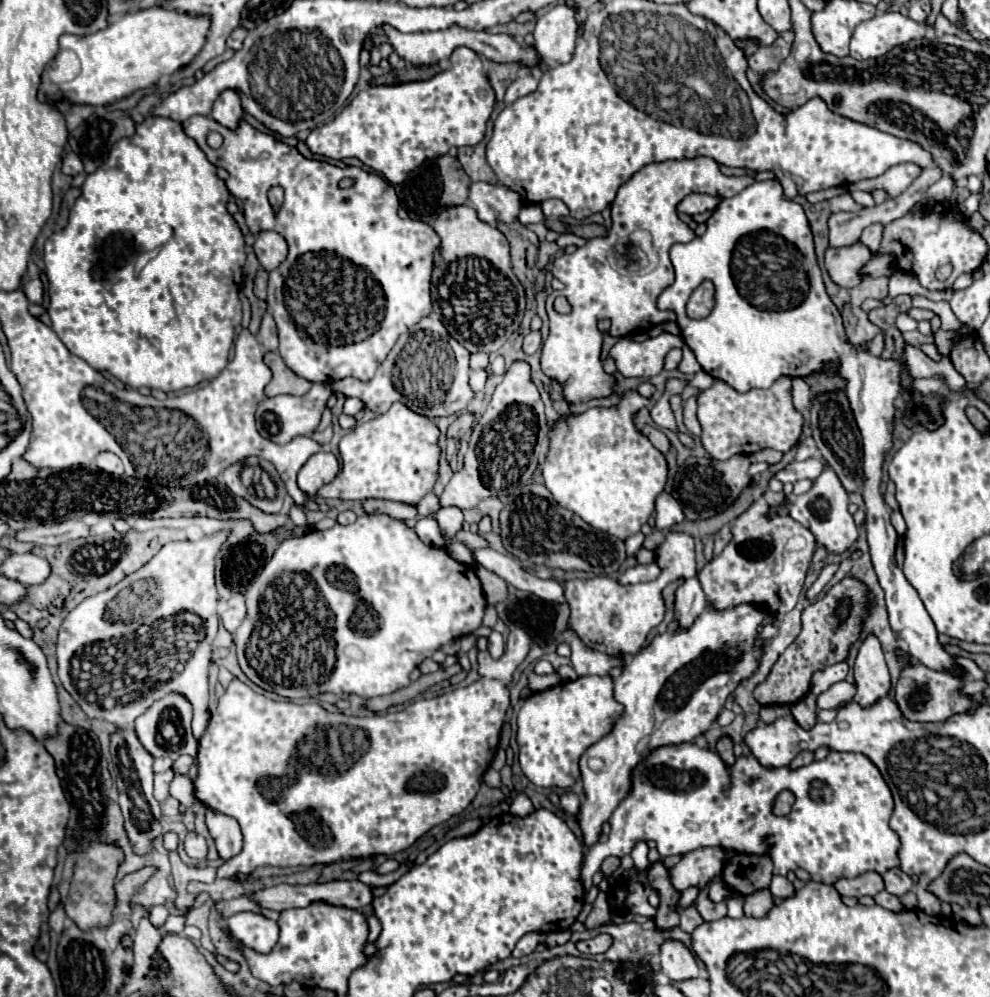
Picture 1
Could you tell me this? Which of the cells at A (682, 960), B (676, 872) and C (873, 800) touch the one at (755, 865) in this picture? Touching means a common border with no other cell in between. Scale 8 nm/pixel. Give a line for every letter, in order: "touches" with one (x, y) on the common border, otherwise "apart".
A: apart
B: touches (722, 868)
C: touches (759, 853)

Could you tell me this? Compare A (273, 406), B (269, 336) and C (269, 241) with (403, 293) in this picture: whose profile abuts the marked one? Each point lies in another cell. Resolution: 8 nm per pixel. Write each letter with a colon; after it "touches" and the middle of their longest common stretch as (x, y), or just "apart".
A: touches (321, 382)
B: touches (275, 326)
C: touches (283, 238)

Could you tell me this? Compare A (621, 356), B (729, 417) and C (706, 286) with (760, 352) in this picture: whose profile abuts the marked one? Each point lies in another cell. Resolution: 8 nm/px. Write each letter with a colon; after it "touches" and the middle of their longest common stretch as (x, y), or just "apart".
A: touches (682, 338)
B: touches (757, 387)
C: touches (691, 295)

